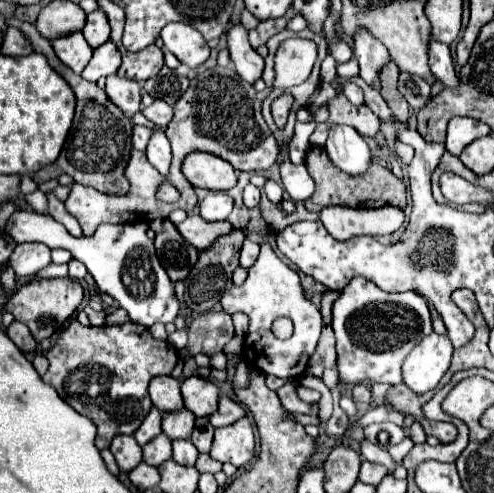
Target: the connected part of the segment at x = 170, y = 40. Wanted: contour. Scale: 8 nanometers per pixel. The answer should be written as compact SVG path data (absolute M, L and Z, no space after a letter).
M171 22L161 30L160 37L165 42L165 48L189 68L197 68L209 58L209 46L205 38L189 24Z

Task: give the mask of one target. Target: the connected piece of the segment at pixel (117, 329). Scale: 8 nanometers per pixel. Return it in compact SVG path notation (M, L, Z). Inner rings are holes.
M75 318L69 320L65 324L65 328L59 332L55 344L51 346L51 350L45 354L49 360L49 370L43 376L43 382L47 382L49 386L53 386L57 390L57 394L77 412L81 412L83 416L91 418L93 424L97 426L97 448L109 448L113 436L111 430L137 430L143 422L143 418L147 416L147 412L151 410L151 398L147 392L147 386L151 382L151 378L159 376L159 374L171 374L171 370L177 364L177 350L173 344L163 342L163 340L155 340L147 328L127 322L123 326L81 326Z

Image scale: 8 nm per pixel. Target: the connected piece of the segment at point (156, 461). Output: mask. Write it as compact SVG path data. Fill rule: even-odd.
M165 434L155 436L155 440L143 446L143 462L149 466L159 466L171 458L171 440Z

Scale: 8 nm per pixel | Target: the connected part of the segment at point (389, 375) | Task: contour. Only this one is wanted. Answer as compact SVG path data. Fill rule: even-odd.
M353 278L347 288L341 290L339 298L333 304L333 330L337 338L337 370L339 380L345 384L361 384L361 382L385 382L385 384L401 384L401 366L405 356L427 336L433 332L431 312L427 300L417 292L383 292L379 286L371 284L365 278Z

